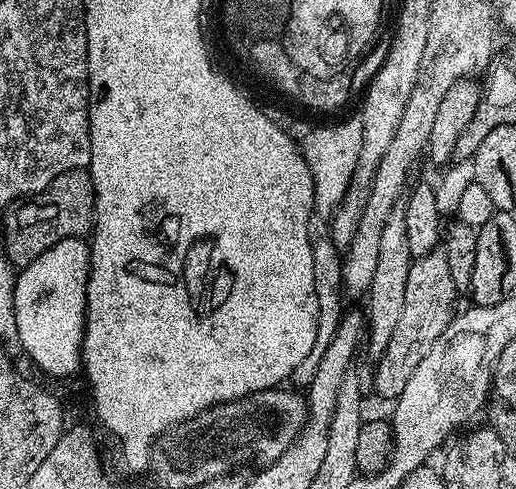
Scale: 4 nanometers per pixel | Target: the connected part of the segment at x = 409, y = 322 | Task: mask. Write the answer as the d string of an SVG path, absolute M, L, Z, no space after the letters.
M437 250L417 256L410 266L410 274L406 278L406 303L402 306L402 314L390 337L390 346L375 361L376 377L371 377L370 384L376 387L376 392L384 400L395 402L402 394L417 369L418 364L437 341L438 336L446 330L457 311L456 295L458 289L454 278L450 278L450 266L446 266L446 254Z

